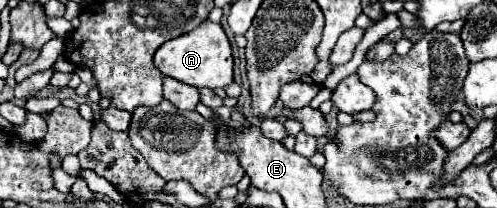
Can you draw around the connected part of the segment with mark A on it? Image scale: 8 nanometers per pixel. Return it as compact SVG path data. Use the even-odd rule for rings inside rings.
M204 21L202 25L198 25L196 29L192 29L186 35L180 35L178 39L170 39L166 41L154 55L154 63L156 67L166 75L166 77L174 77L186 85L192 87L208 87L208 89L216 89L216 87L228 87L234 79L232 79L232 47L230 41L224 33L224 29L220 27L220 23L212 23L212 21Z

